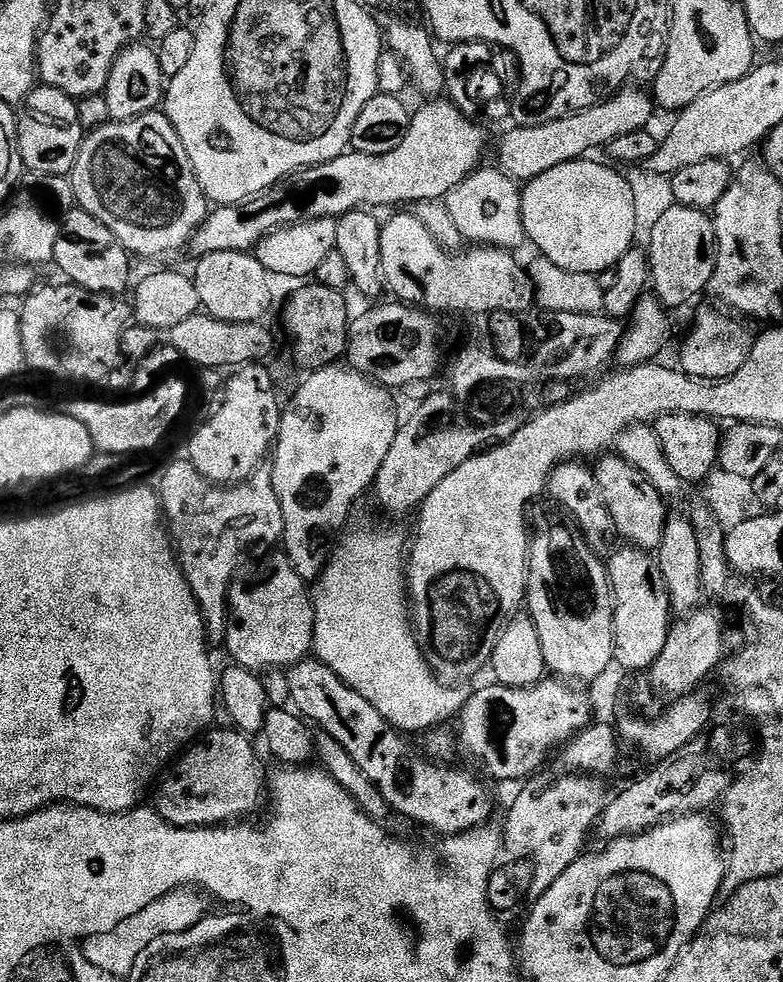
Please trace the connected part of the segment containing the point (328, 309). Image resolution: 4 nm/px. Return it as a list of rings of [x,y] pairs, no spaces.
[[[315,282],[305,283],[288,300],[284,308],[284,332],[288,335],[288,344],[292,347],[292,356],[300,368],[323,370],[335,365],[348,347],[350,315],[348,304],[341,293],[323,288]]]

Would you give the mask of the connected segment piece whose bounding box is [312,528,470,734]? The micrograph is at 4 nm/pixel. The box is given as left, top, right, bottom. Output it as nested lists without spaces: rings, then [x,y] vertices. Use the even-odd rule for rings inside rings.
[[[360,528],[357,532],[350,532],[337,548],[335,545],[331,549],[330,559],[314,586],[316,609],[312,646],[315,659],[330,666],[340,681],[350,686],[350,690],[362,694],[362,698],[382,714],[384,721],[401,734],[428,732],[447,720],[455,721],[470,692],[467,687],[453,686],[438,679],[416,641],[406,579],[406,536],[404,540],[396,528]]]

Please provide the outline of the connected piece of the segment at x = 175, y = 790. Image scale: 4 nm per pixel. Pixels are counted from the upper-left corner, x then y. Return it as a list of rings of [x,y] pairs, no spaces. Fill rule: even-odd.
[[[231,727],[218,728],[197,739],[155,785],[154,811],[173,828],[211,828],[240,822],[259,806],[260,799],[265,799],[266,772],[264,776],[264,768],[252,749],[253,741]]]

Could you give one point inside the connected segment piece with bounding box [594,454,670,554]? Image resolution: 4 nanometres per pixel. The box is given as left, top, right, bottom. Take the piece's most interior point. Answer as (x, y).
(638, 513)

